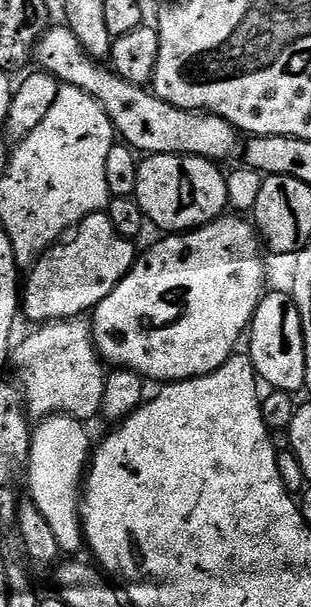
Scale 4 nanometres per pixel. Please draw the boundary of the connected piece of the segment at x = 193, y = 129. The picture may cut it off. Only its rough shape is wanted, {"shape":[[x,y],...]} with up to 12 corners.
{"shape":[[49,28],[43,72],[98,99],[137,154],[224,163],[238,131],[179,109]]}

